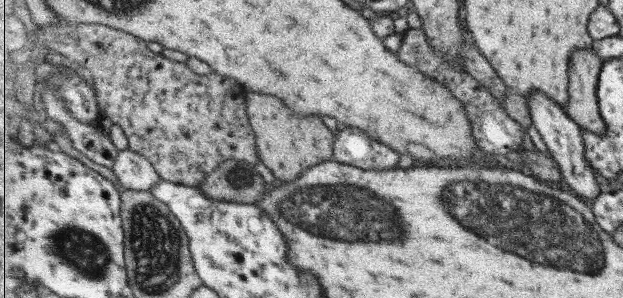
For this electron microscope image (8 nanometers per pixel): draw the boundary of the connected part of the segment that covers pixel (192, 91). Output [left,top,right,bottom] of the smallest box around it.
[43,24,261,187]

